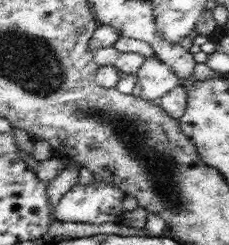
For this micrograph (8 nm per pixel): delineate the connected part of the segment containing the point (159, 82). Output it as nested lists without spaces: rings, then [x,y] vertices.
[[[147,59],[137,77],[141,96],[155,102],[180,86],[180,78],[164,62],[155,59]]]

